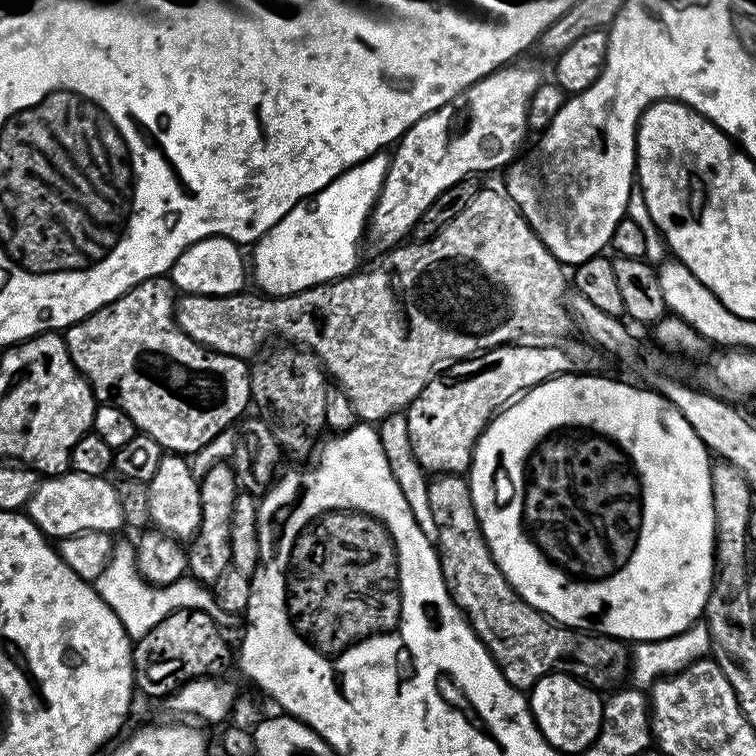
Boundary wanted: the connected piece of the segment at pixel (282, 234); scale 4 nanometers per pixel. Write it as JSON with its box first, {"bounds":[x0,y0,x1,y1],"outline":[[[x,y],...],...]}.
{"bounds":[250,154,389,298],"outline":[[[377,154],[375,156],[367,156],[360,164],[354,165],[352,168],[346,169],[338,178],[334,178],[334,182],[330,182],[330,186],[326,186],[322,191],[317,192],[315,196],[304,201],[303,204],[295,204],[293,208],[286,213],[285,216],[276,223],[271,230],[269,230],[262,239],[257,240],[254,245],[256,253],[250,256],[250,268],[256,271],[256,280],[260,283],[259,291],[267,294],[273,298],[278,296],[289,296],[291,292],[301,292],[307,288],[313,288],[315,284],[326,284],[329,280],[342,280],[345,276],[351,276],[357,271],[356,255],[360,252],[360,244],[362,248],[362,241],[366,236],[366,225],[369,223],[372,208],[376,204],[376,200],[380,196],[380,191],[384,185],[384,179],[388,173],[389,157],[384,154]]]}

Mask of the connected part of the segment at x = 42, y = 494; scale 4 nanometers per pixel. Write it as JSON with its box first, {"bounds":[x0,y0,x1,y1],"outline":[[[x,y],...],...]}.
{"bounds":[26,470,124,538],"outline":[[[71,470],[63,472],[61,476],[41,479],[26,505],[27,515],[49,538],[77,536],[83,532],[115,533],[115,528],[124,520],[124,508],[120,505],[120,496],[112,489],[110,481],[111,479],[103,476],[87,476]]]}

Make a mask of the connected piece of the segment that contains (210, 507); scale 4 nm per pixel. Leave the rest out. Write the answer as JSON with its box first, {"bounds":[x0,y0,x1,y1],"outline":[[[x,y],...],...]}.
{"bounds":[187,460,238,586],"outline":[[[222,460],[215,461],[214,465],[201,477],[199,490],[202,506],[201,524],[187,551],[188,572],[197,582],[210,586],[228,570],[232,560],[230,527],[233,504],[238,493],[233,467]]]}

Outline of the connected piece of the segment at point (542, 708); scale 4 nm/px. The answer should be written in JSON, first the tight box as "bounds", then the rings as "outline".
{"bounds":[530,672,604,754],"outline":[[[549,672],[530,689],[532,716],[548,741],[561,754],[568,752],[583,753],[584,749],[594,742],[598,730],[602,726],[604,700],[595,687],[585,681],[569,676],[567,672]]]}

